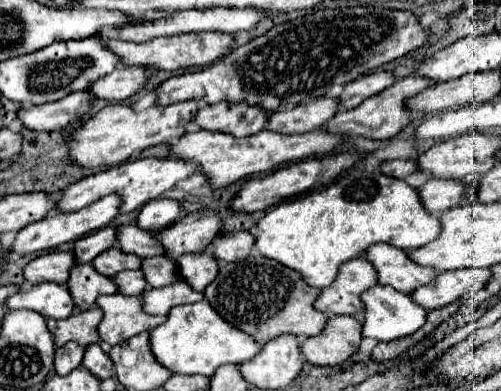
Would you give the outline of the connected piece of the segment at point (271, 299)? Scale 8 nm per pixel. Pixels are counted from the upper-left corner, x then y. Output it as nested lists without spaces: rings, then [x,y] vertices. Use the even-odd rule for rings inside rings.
[[[257,252],[239,262],[221,264],[217,278],[205,288],[203,294],[225,322],[253,336],[259,346],[281,334],[293,334],[299,338],[315,336],[327,322],[327,316],[313,308],[319,288],[307,286],[299,274],[293,274],[293,270],[275,260],[263,258]]]

